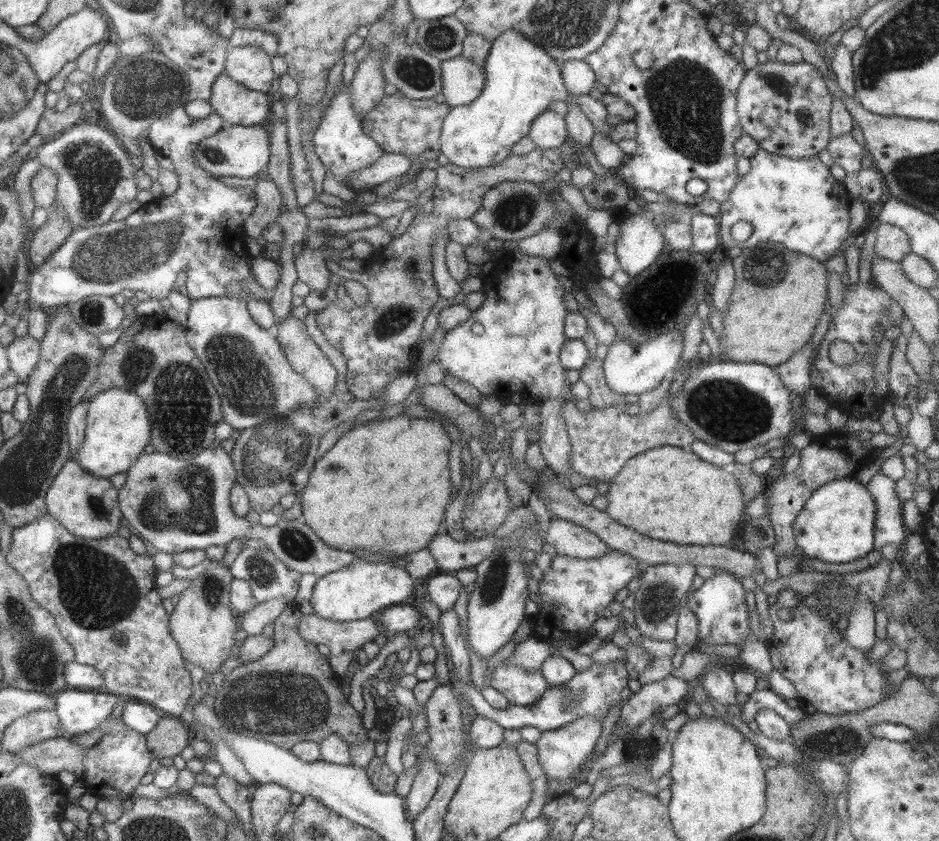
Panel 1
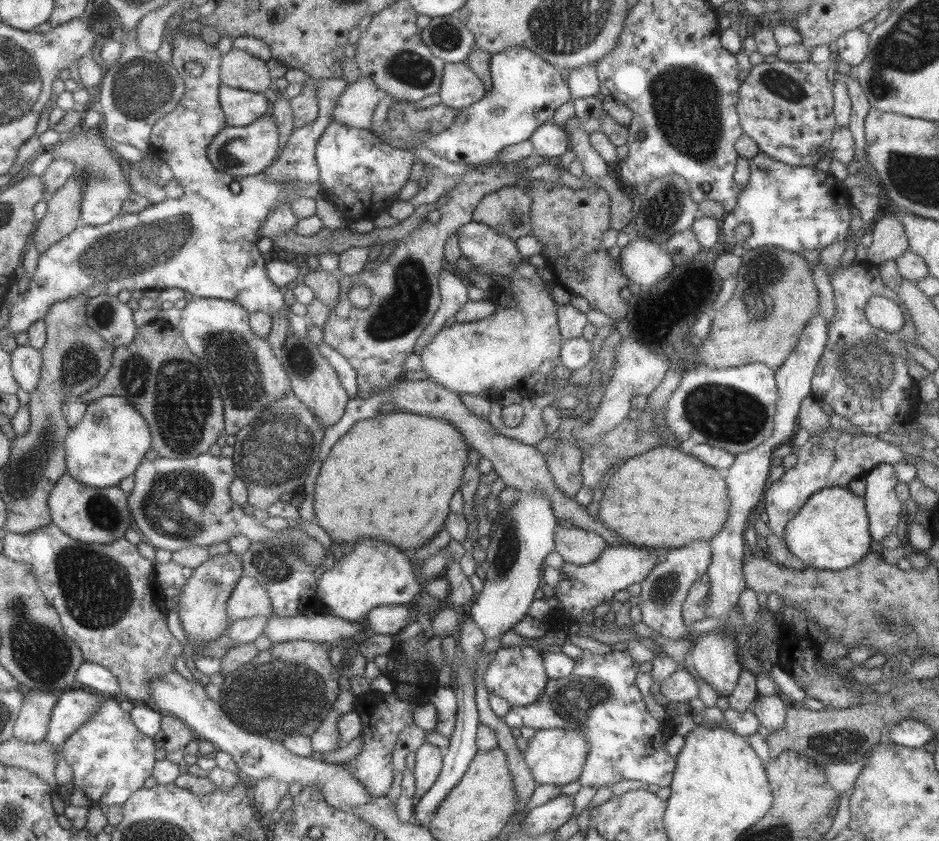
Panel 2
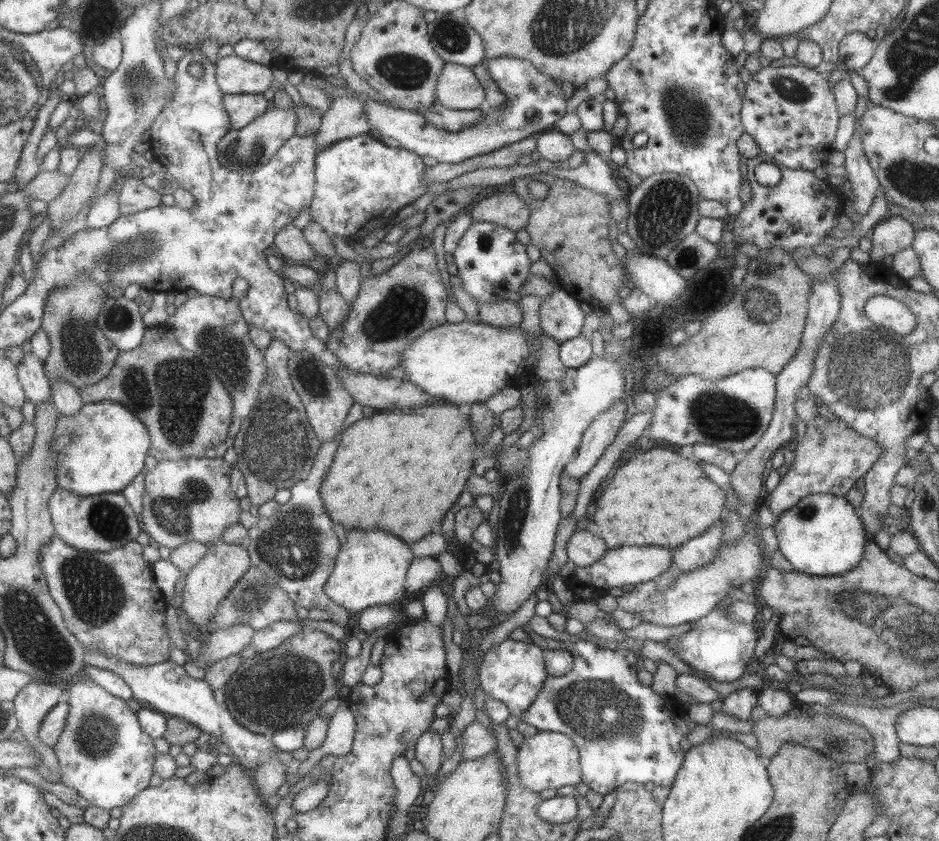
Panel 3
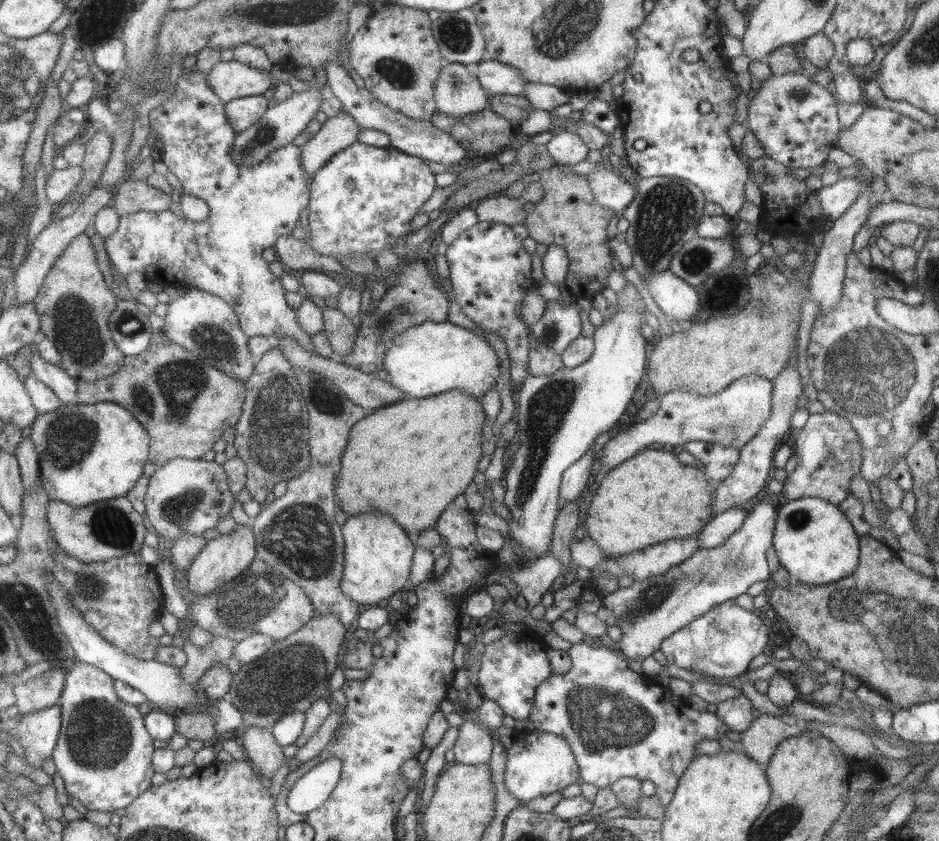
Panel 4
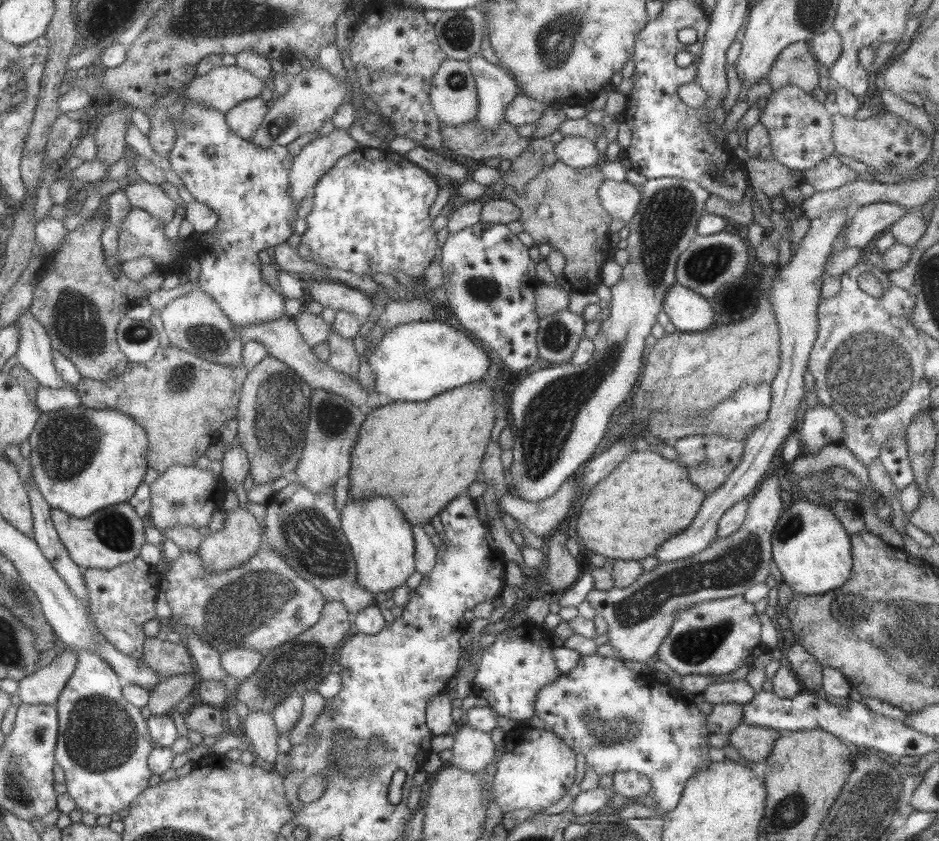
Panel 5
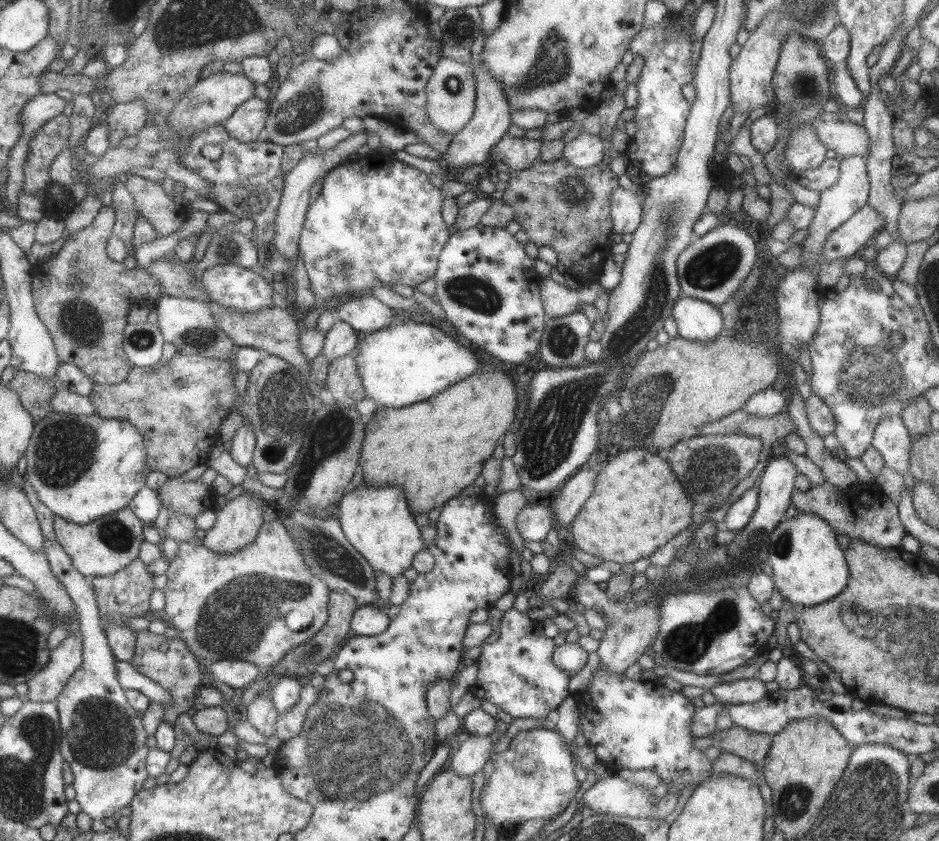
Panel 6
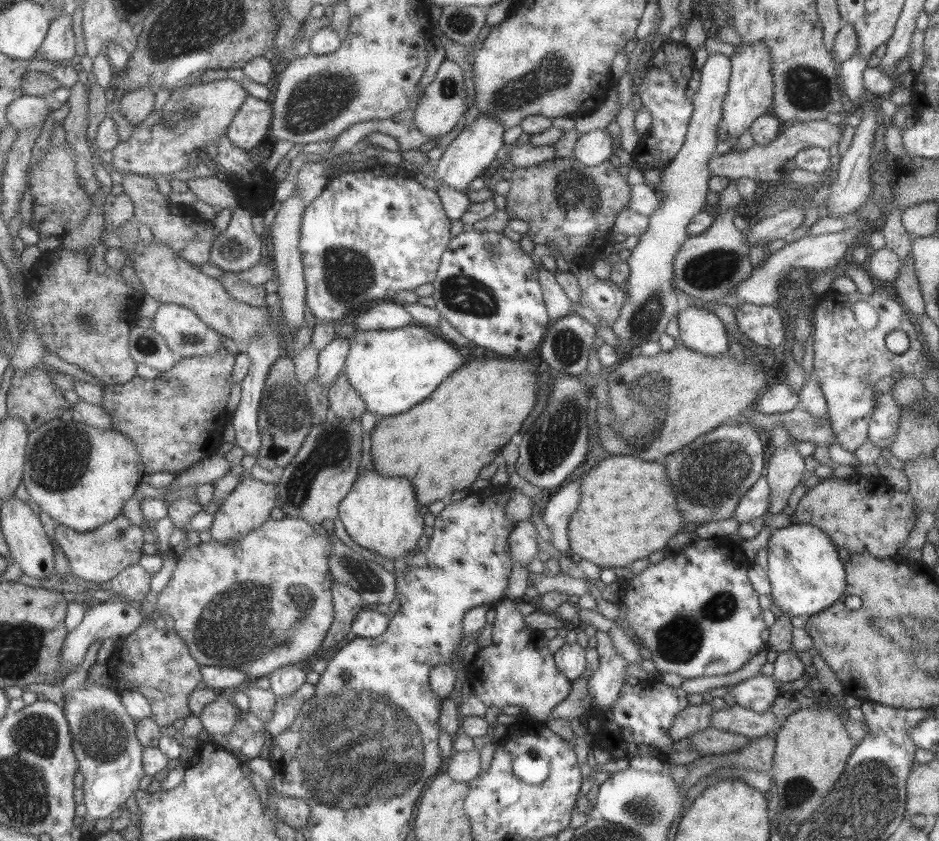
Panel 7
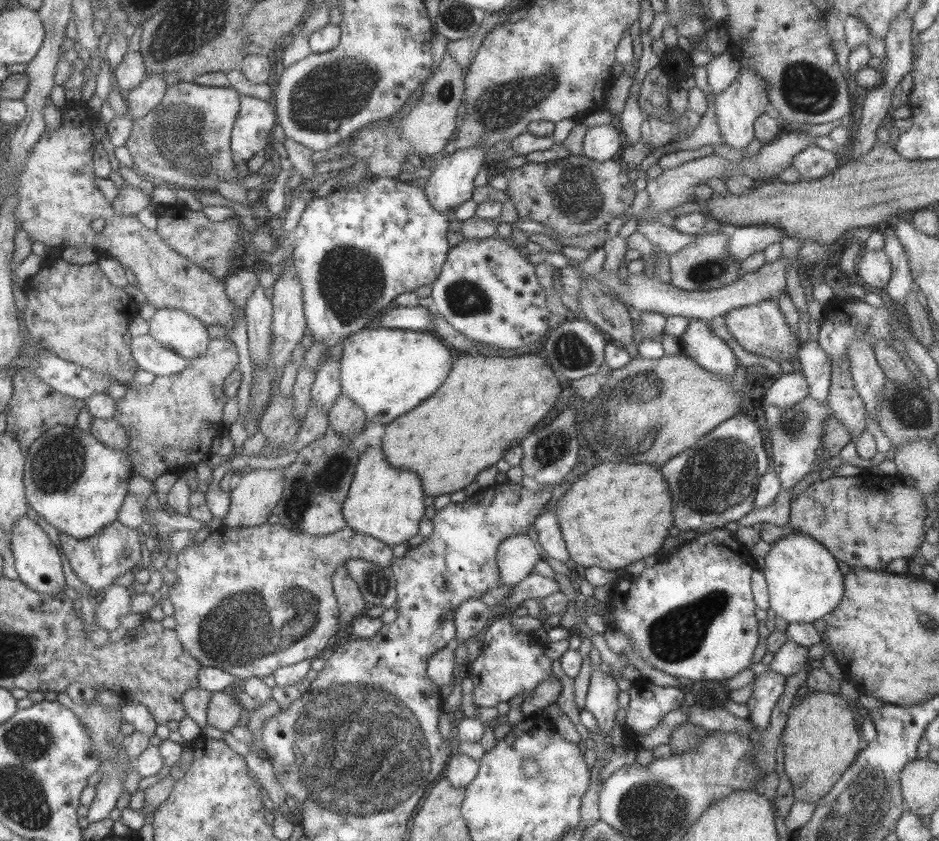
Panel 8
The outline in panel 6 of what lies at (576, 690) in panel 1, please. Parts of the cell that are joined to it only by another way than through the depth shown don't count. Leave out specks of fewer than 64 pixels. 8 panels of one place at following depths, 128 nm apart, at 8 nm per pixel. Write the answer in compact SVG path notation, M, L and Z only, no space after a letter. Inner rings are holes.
M599 663L586 688L572 692L571 696L575 699L575 709L579 715L577 732L581 731L586 744L593 748L595 758L608 770L649 769L665 782L667 792L676 793L677 796L688 784L697 784L709 776L712 762L705 757L703 750L692 743L695 736L691 734L689 723L695 708L680 691L668 690L658 679L630 680L625 674L609 674Z

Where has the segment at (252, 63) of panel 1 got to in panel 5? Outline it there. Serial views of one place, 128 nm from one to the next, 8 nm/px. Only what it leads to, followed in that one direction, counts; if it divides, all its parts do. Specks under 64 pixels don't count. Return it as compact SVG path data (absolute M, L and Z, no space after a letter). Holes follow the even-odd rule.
M236 64L218 65L205 75L195 76L183 99L224 113L242 100L259 97L263 87L263 80Z

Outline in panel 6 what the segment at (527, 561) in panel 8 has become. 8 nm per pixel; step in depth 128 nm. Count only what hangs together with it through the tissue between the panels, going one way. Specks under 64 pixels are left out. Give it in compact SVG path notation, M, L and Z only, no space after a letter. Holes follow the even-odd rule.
M535 501L517 512L515 524L523 540L542 542L548 530L555 527L555 516L552 507Z

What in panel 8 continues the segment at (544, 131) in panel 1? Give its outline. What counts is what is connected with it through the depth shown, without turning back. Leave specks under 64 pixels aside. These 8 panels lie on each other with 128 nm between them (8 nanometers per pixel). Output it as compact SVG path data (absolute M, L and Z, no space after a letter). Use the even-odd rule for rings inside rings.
M612 124L588 127L582 142L583 156L603 162L618 157L622 148L622 134Z

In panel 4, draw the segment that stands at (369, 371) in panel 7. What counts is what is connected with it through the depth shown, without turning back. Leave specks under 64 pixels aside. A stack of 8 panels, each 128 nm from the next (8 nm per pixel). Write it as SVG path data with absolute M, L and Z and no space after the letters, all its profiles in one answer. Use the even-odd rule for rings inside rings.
M447 320L440 323L425 321L395 336L385 351L382 370L388 375L385 381L399 390L403 399L425 399L451 390L461 390L481 399L491 388L495 389L499 377L495 351L489 346L486 338L480 338L471 329L465 329Z

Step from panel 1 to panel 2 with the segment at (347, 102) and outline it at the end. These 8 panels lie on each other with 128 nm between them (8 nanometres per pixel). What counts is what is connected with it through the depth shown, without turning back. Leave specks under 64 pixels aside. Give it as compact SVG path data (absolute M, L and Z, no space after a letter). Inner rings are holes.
M330 120L323 134L319 136L314 156L318 169L318 183L321 184L322 190L320 196L323 196L346 222L372 221L380 212L386 212L399 194L399 190L410 178L409 172L412 170L412 165L417 162L413 150L391 147L373 135L370 129L349 128L335 120Z

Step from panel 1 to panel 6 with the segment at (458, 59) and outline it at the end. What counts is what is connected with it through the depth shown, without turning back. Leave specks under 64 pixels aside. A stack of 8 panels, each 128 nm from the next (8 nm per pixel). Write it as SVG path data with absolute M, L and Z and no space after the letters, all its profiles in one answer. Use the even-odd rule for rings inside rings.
M441 57L428 78L425 89L425 98L427 98L425 114L427 114L429 122L437 130L443 130L451 136L458 133L473 114L474 88L474 78L469 67L453 59Z

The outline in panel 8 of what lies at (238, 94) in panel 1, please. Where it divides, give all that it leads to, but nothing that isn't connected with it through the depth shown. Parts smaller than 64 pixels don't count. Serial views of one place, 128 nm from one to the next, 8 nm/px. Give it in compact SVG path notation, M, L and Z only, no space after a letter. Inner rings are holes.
M239 95L239 112L230 134L230 149L236 158L247 162L265 144L271 143L276 116L272 102Z

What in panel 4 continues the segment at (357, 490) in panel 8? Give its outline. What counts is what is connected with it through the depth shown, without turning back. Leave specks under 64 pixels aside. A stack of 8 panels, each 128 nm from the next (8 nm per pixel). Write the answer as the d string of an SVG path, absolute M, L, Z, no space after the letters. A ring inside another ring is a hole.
M365 512L357 518L347 518L341 530L345 550L339 589L343 595L357 604L372 606L379 600L387 601L394 592L405 589L415 547L391 516Z

